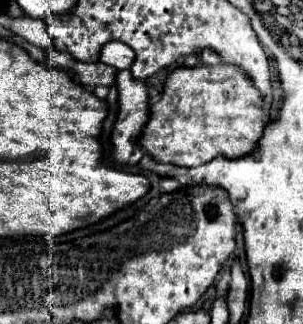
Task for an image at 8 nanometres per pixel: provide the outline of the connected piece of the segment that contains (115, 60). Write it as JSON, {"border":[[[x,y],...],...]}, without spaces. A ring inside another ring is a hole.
{"border":[[[113,41],[113,43],[105,45],[103,53],[99,57],[99,61],[107,63],[107,65],[111,65],[115,69],[129,69],[131,63],[133,63],[133,59],[135,59],[135,53],[127,45],[123,45],[119,41],[117,43]]]}

